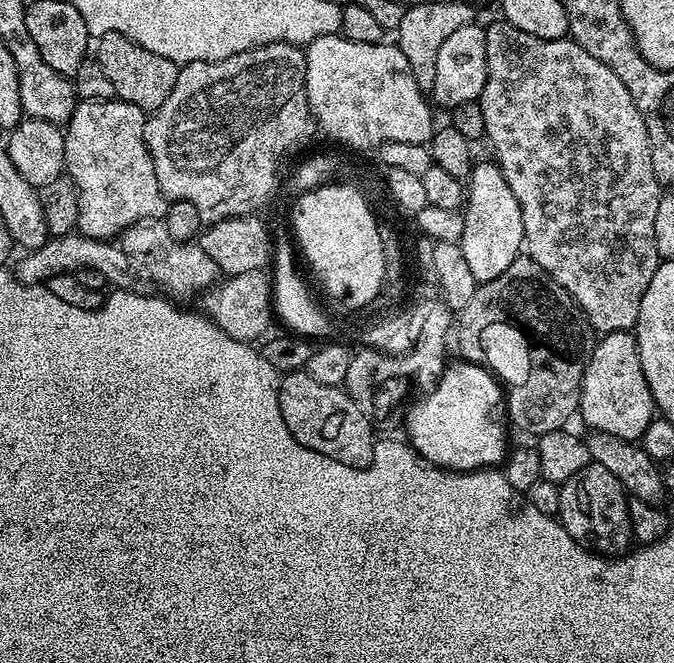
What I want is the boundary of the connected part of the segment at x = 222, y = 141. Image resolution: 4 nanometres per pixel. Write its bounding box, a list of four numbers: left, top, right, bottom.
[144,42,318,225]

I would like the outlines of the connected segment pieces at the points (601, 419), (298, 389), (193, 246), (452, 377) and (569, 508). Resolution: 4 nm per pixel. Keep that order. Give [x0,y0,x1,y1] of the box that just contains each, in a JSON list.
[[579,331,657,441],[278,370,376,468],[118,220,222,297],[406,363,506,472],[560,466,634,556]]

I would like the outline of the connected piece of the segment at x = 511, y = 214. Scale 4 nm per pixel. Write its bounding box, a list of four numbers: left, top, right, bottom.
[459,162,524,282]

